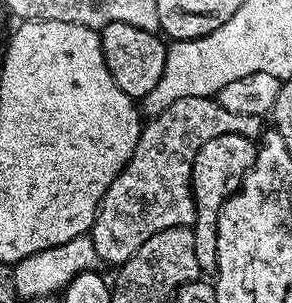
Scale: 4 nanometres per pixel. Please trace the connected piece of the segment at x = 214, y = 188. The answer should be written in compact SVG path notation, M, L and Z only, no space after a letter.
M242 131L237 134L220 134L217 138L209 138L201 150L197 150L197 158L193 162L191 189L195 194L195 249L197 250L197 266L200 273L214 273L217 266L217 222L219 211L243 183L245 174L255 165L257 144Z

